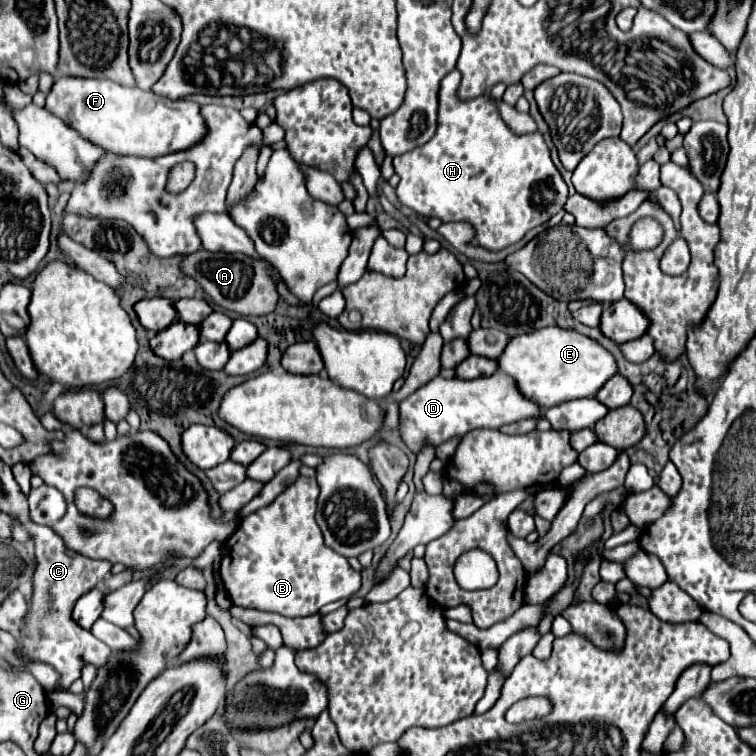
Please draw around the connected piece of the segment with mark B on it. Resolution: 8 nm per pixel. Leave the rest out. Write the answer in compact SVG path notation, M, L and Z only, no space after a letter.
M300 477L294 481L282 495L278 495L268 507L262 507L246 515L238 529L222 543L222 565L220 577L222 583L234 601L234 605L244 609L274 611L284 617L308 617L316 615L324 605L348 599L360 589L360 573L348 565L348 559L324 545L322 531L316 523L316 501L320 489L316 479Z

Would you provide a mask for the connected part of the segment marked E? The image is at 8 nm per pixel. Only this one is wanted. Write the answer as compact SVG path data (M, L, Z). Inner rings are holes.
M558 325L512 337L498 357L498 365L504 373L516 379L524 397L536 401L542 409L570 399L594 397L602 385L618 373L616 359L608 349L574 329L562 329Z

